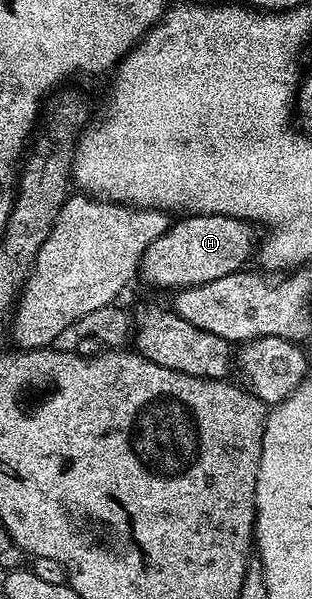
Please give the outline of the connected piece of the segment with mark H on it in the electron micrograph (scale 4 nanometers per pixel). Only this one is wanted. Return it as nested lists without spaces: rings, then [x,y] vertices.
[[[212,213],[183,215],[176,221],[179,221],[176,225],[175,222],[168,224],[165,235],[161,235],[161,239],[149,243],[149,247],[143,256],[143,262],[139,265],[138,276],[144,277],[155,289],[178,291],[180,289],[192,289],[198,285],[208,285],[213,283],[213,279],[221,279],[230,273],[240,272],[246,266],[243,264],[256,252],[257,237],[255,241],[255,232],[257,229],[252,222],[239,221],[235,217],[226,217],[224,213],[221,215],[213,215]]]

